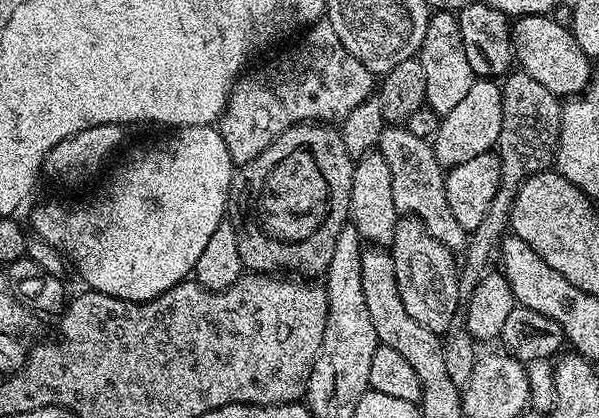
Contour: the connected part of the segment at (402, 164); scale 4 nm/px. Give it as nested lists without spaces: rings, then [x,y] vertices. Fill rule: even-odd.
[[[403,124],[384,125],[377,152],[385,156],[385,164],[389,164],[389,176],[393,176],[393,204],[400,215],[421,220],[433,236],[445,248],[452,252],[463,252],[467,249],[469,232],[461,224],[457,224],[453,212],[449,208],[449,200],[445,196],[444,167],[439,165],[434,145],[421,136],[413,136]]]

